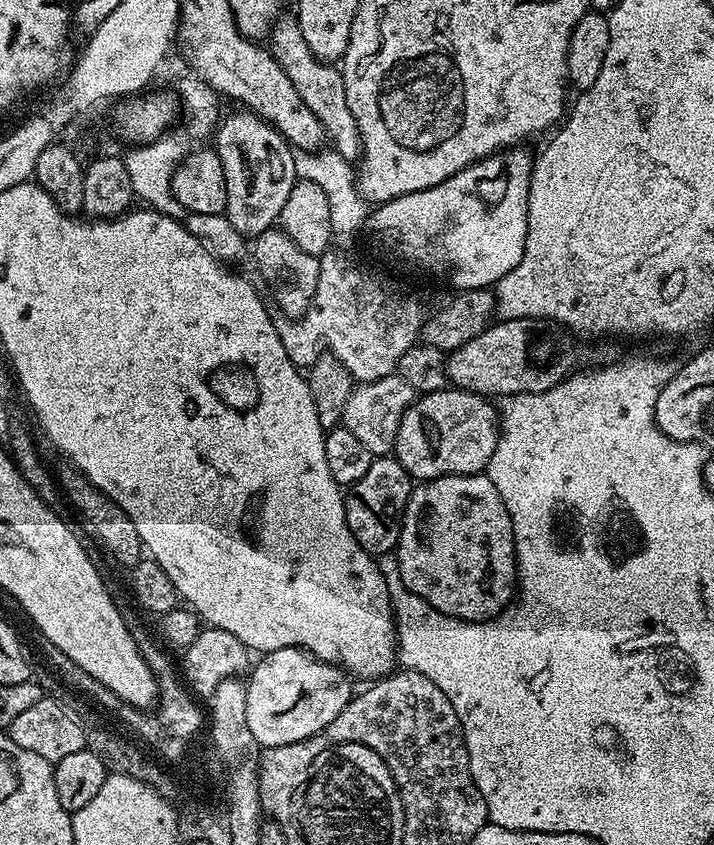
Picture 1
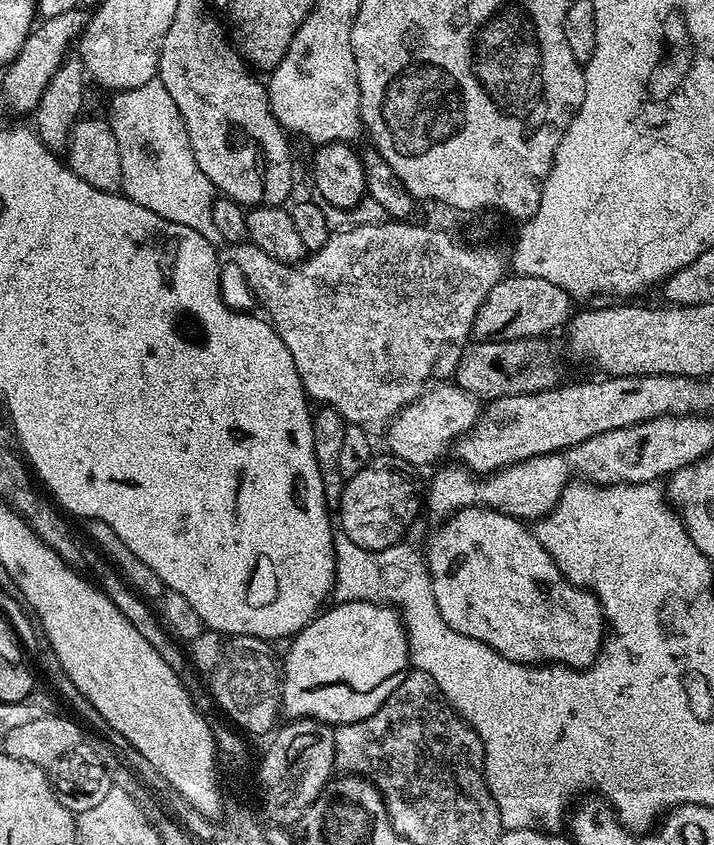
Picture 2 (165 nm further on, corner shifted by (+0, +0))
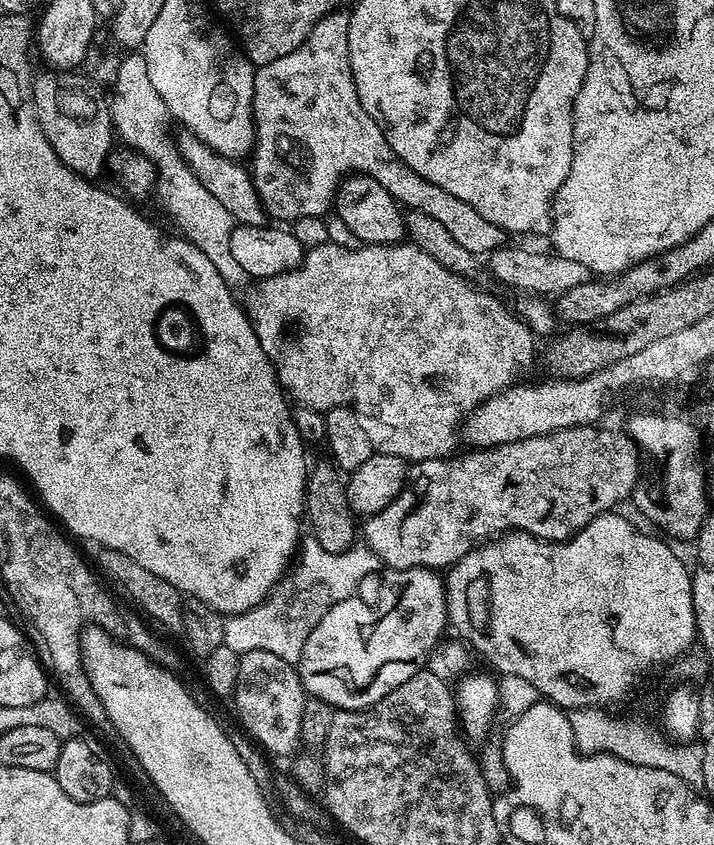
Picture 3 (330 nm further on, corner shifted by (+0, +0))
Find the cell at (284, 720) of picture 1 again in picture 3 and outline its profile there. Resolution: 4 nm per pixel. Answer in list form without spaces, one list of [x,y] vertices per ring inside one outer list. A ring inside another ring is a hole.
[[[402,568],[389,571],[387,574],[389,576],[385,578],[384,585],[381,586],[380,593],[377,594],[376,601],[373,604],[367,604],[366,601],[360,600],[361,597],[359,595],[351,596],[342,602],[333,604],[331,608],[326,610],[326,614],[322,614],[318,626],[314,626],[314,630],[310,630],[310,638],[306,638],[306,642],[302,646],[298,671],[304,691],[311,699],[326,702],[333,710],[357,712],[382,702],[382,698],[386,698],[386,694],[390,694],[390,690],[398,690],[398,686],[402,686],[402,682],[414,678],[414,674],[422,671],[428,663],[428,657],[432,655],[437,644],[441,643],[443,636],[440,635],[443,634],[444,628],[446,632],[449,627],[448,607],[446,606],[446,594],[444,593],[445,577],[439,571],[431,568]]]

